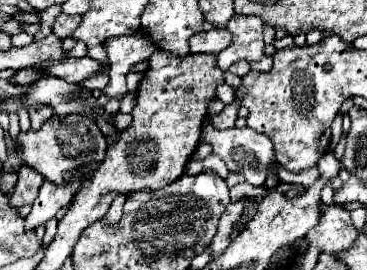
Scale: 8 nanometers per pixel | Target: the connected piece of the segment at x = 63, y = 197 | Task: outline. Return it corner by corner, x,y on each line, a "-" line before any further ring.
45,180
39,188
39,194
31,206
31,212
25,216
25,228
37,228
43,226
47,220
51,220
57,210
71,202
79,188
55,188
49,180

